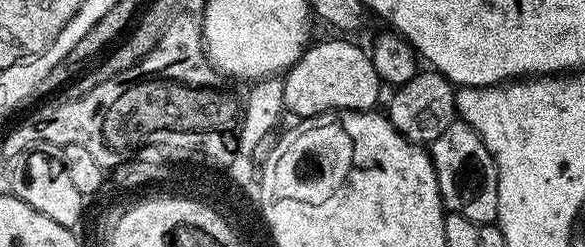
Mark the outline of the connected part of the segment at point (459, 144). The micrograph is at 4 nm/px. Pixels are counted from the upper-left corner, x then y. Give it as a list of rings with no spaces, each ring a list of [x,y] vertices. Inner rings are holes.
[[[455,119],[448,127],[448,131],[444,131],[444,135],[440,135],[440,139],[430,142],[428,152],[436,171],[436,183],[440,187],[443,206],[449,212],[464,215],[464,219],[472,219],[476,223],[488,225],[497,222],[498,168],[488,151],[488,147],[484,147],[478,132],[471,125],[466,124],[465,121]]]

